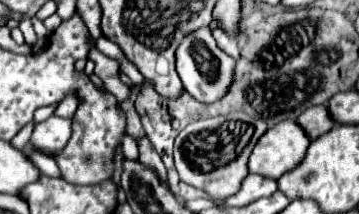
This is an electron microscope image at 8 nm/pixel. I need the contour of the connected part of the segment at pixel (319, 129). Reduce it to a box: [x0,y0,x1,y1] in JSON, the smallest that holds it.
[296,104,334,140]

